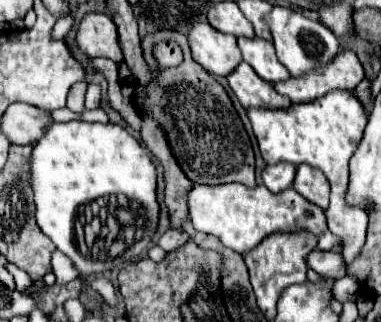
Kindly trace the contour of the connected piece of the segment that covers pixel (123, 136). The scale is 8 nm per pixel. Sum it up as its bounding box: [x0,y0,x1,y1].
[28,121,160,279]

